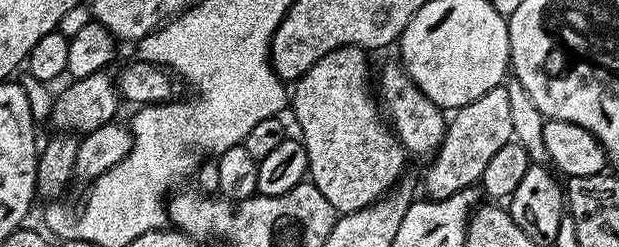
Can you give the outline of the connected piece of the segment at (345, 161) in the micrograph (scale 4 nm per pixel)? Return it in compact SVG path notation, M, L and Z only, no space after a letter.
M340 47L327 57L319 57L303 77L291 87L291 111L297 118L299 138L305 144L309 169L308 178L331 201L341 215L363 209L381 198L406 170L407 152L394 135L375 94L374 84L369 83L369 59L360 47Z

